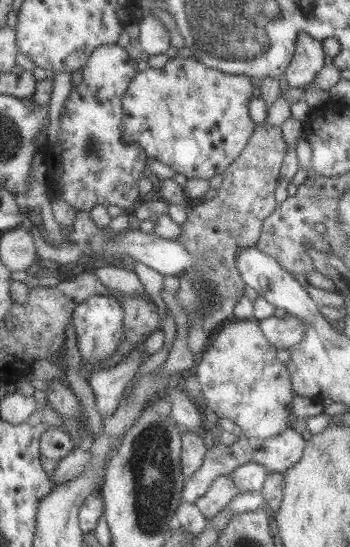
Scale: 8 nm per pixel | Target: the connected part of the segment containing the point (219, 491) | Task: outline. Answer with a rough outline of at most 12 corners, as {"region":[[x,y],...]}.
{"region":[[220,475],[195,505],[208,520],[240,494],[231,475]]}

